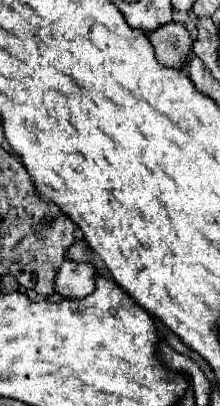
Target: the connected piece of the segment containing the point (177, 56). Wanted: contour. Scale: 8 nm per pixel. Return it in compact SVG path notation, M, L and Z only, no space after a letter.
M169 22L155 32L149 32L149 40L155 46L157 60L169 68L183 70L183 62L187 62L193 52L193 40L183 24Z

